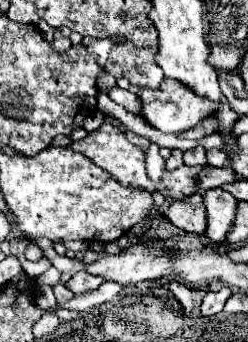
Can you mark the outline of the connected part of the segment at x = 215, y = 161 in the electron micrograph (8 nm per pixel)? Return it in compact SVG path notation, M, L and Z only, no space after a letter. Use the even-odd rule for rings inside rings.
M211 149L207 151L206 157L208 165L213 167L223 167L226 165L225 163L228 160L227 153L218 149Z

